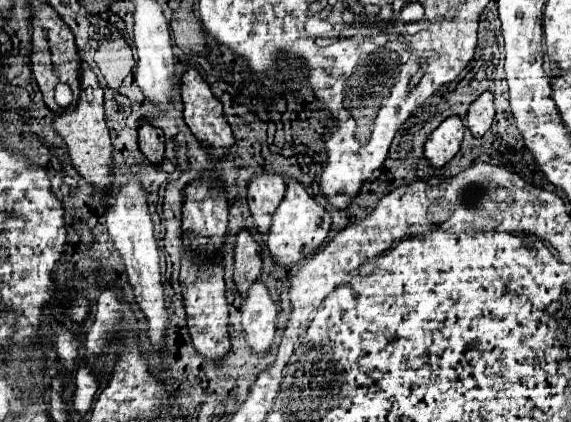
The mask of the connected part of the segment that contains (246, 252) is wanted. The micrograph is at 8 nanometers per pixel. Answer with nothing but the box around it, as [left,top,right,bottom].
[235,231,261,297]

